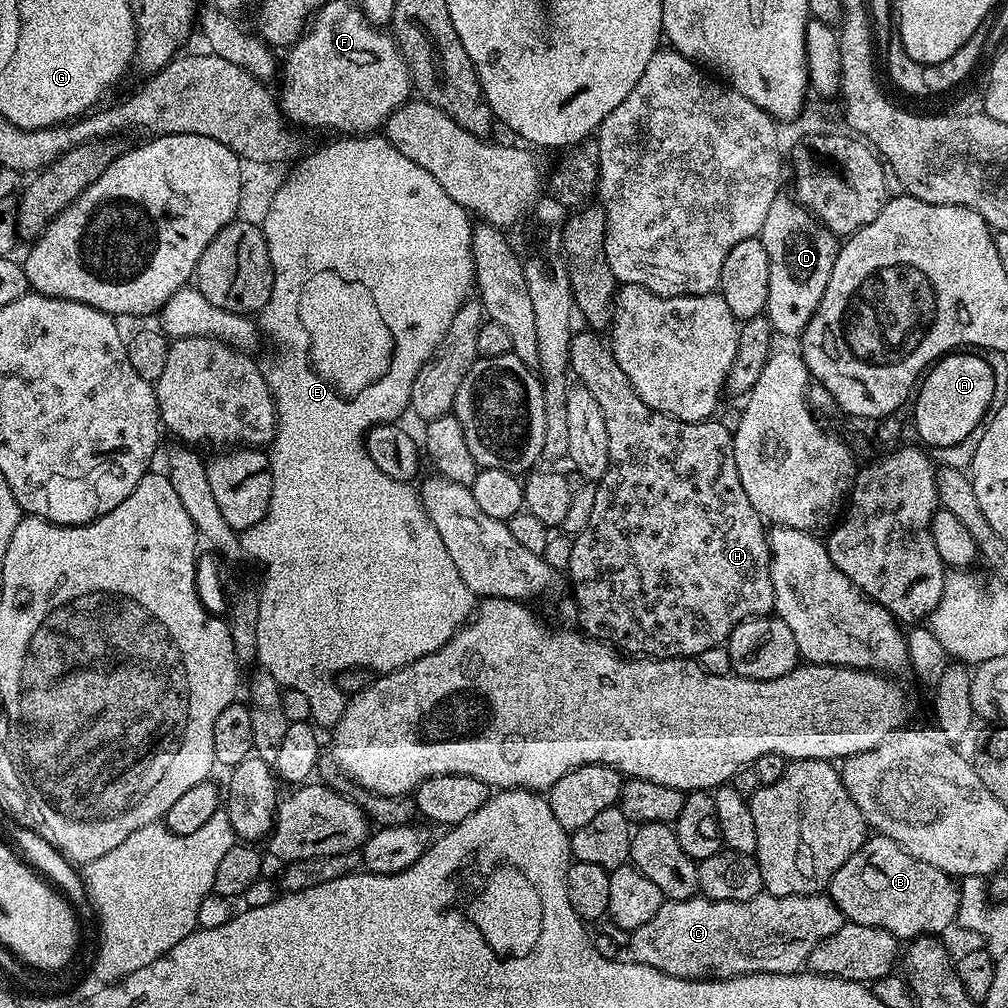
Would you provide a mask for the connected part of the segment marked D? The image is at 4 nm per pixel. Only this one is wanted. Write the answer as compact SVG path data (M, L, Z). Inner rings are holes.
M781 194L766 213L758 239L766 246L766 259L770 261L766 319L777 337L799 338L818 310L822 294L826 294L826 282L830 282L830 270L834 270L836 261L838 238L791 195Z

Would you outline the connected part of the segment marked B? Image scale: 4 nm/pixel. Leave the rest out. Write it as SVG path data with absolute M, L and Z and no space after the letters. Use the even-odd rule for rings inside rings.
M879 834L869 835L864 844L834 874L827 895L838 906L845 921L874 926L894 934L901 942L918 936L944 934L956 923L960 889L957 881L938 866L930 866L902 850L898 842Z

